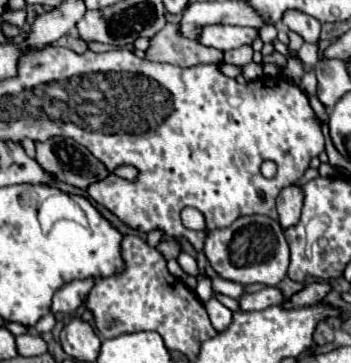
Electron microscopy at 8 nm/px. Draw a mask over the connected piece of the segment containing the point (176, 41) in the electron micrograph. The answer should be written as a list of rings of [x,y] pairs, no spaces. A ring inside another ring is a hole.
[[[167,22],[153,38],[149,38],[149,48],[145,56],[151,62],[167,62],[179,66],[191,66],[201,62],[223,62],[223,52],[215,48],[207,48],[195,40],[189,40],[181,34],[179,24]]]

